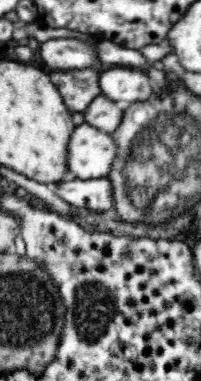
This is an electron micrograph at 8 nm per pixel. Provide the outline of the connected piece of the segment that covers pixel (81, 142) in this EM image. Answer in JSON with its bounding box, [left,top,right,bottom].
[68,123,118,180]

